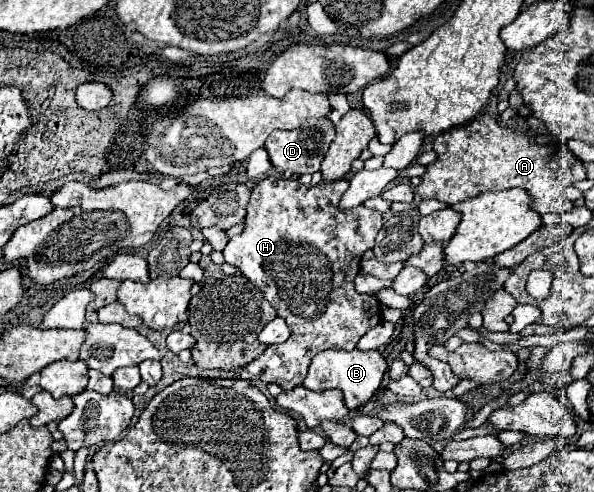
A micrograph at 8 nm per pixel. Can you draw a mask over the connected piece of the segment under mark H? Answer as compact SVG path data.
M265 177L265 179L261 179L261 181L257 183L257 187L253 189L253 193L251 193L251 201L249 201L249 207L247 207L247 217L245 217L245 229L243 229L237 237L231 237L229 243L227 243L227 247L223 249L225 261L231 263L231 265L235 265L235 267L263 293L263 297L277 309L277 313L287 321L287 325L289 325L289 329L291 329L291 337L289 337L285 343L281 343L281 345L269 345L263 355L259 355L255 361L251 361L251 363L245 365L245 369L249 371L251 377L255 377L255 379L259 379L259 381L263 381L263 383L277 383L283 391L291 391L291 389L295 389L295 387L299 387L299 385L303 383L305 373L307 373L307 369L309 369L309 363L311 363L311 359L313 359L319 351L323 351L323 349L345 349L345 351L355 349L355 347L357 347L357 341L359 341L369 329L373 329L373 327L381 321L381 307L379 307L377 297L375 297L375 295L361 295L361 293L357 293L355 287L353 287L353 279L355 279L355 275L359 273L359 261L361 261L363 251L367 251L367 249L371 249L371 247L375 245L375 237L377 237L377 233L379 233L381 227L383 227L383 217L381 217L381 213L371 211L371 209L367 209L367 207L363 207L363 205L359 205L359 207L355 207L355 209L349 209L349 211L339 211L337 203L339 203L341 195L347 191L347 185L349 185L347 179L321 181L321 183L315 185L315 187L305 187L305 185L297 183L297 181L281 179L281 177Z

